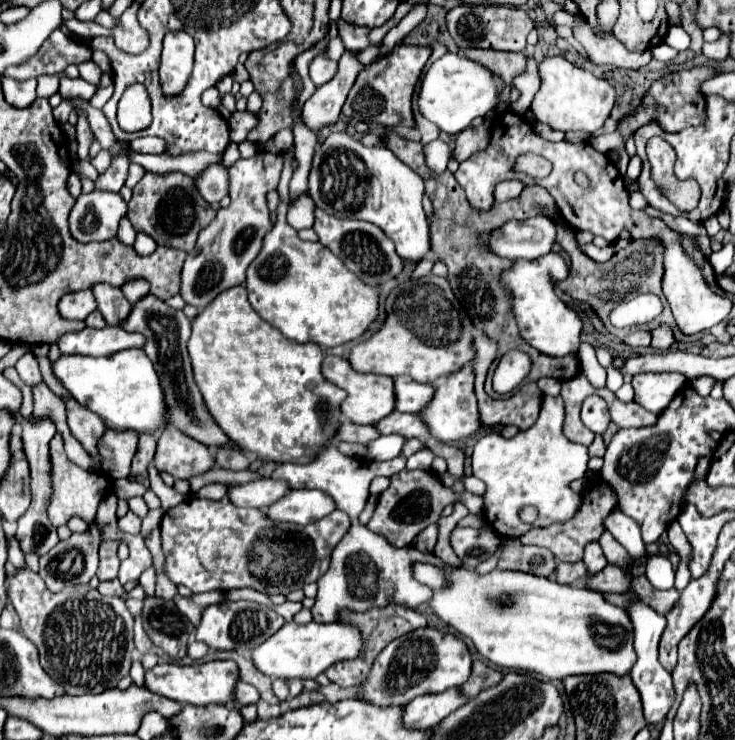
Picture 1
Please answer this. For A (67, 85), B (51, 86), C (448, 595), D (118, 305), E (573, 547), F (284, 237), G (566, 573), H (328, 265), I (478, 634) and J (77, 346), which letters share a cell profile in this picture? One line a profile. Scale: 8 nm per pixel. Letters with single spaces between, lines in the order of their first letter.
A
B
C I
D
E
F H
G
J

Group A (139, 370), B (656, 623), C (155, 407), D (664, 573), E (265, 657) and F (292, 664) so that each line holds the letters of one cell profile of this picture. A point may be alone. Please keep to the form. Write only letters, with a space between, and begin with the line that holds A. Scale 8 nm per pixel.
A C
B
D
E F

